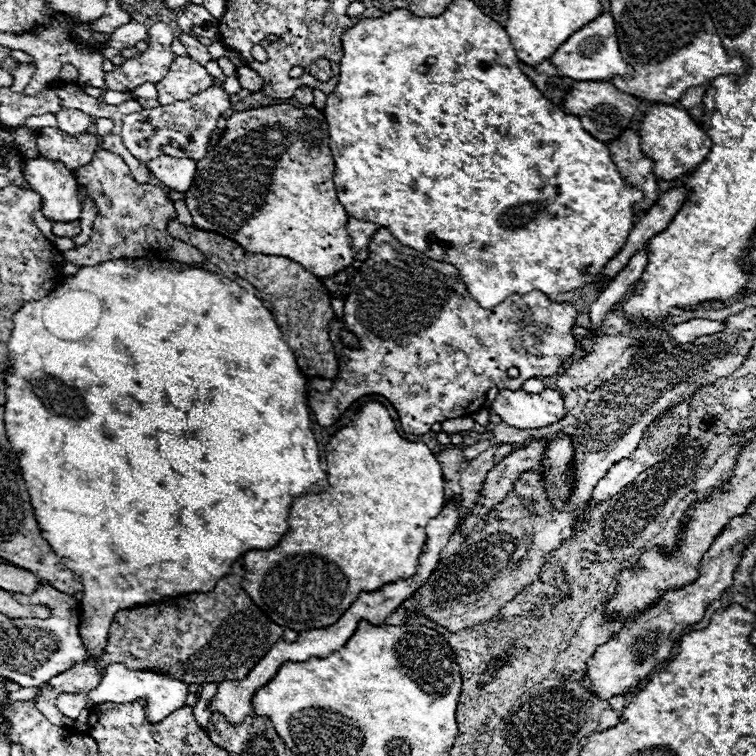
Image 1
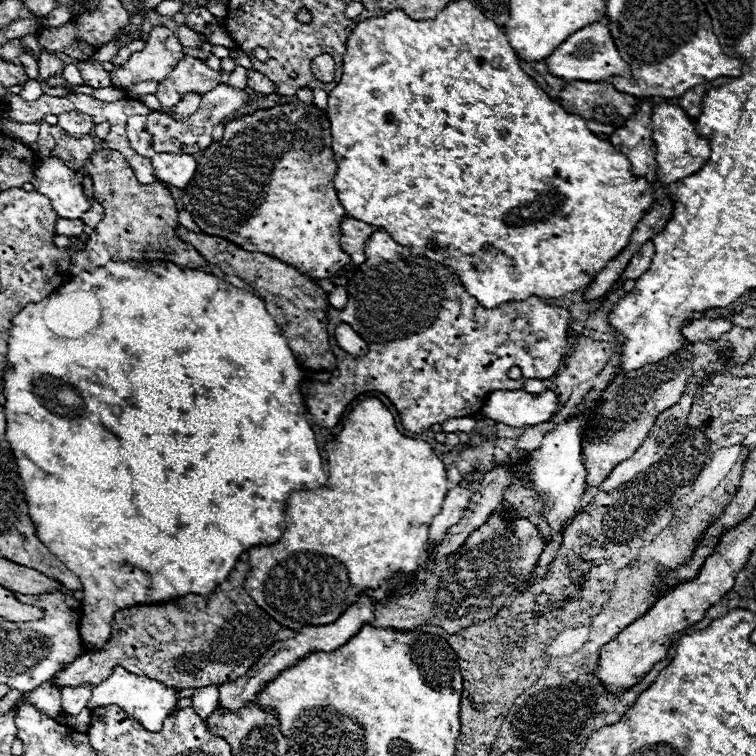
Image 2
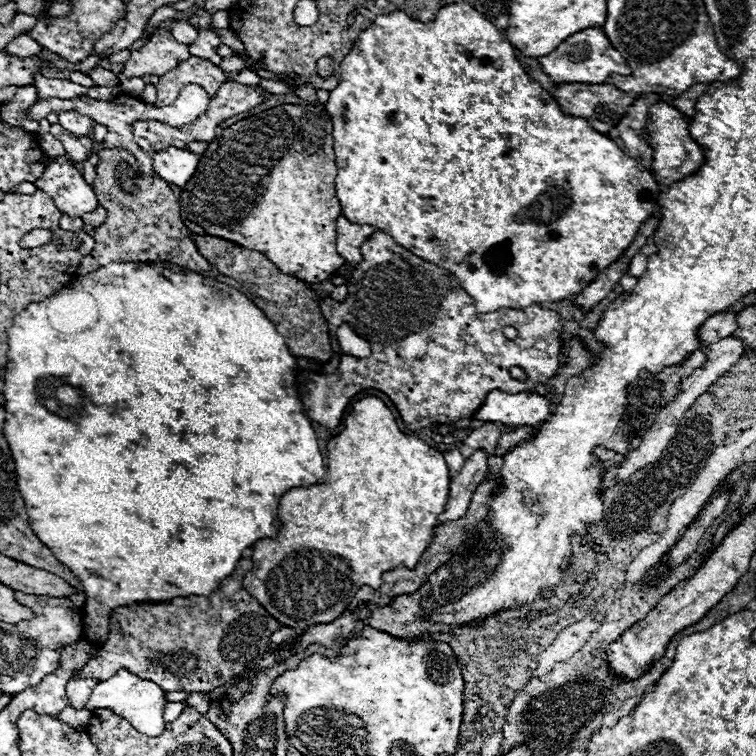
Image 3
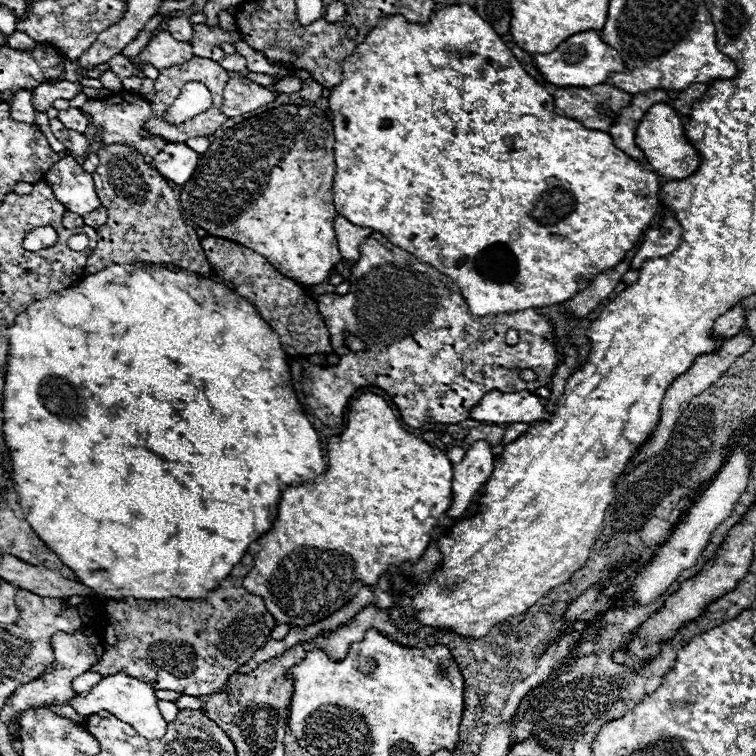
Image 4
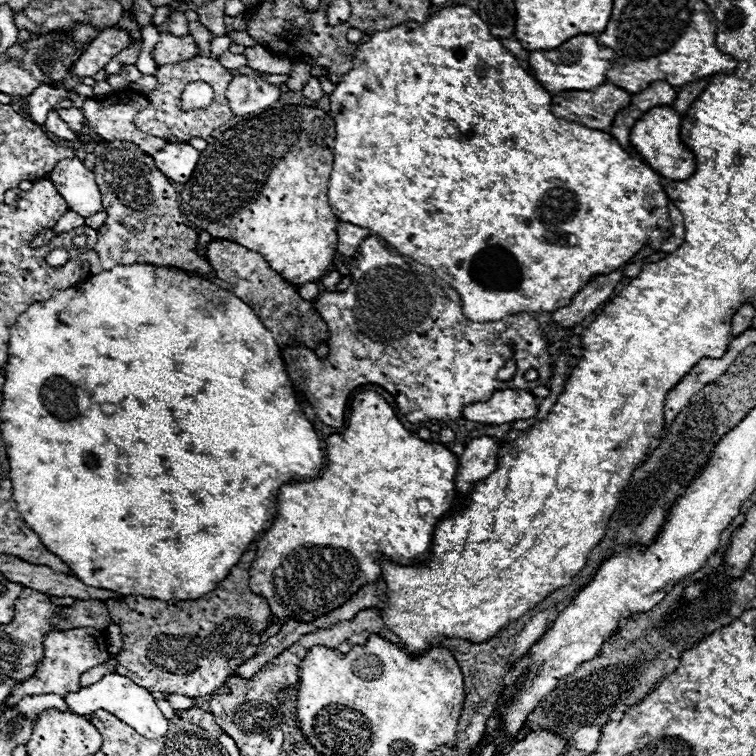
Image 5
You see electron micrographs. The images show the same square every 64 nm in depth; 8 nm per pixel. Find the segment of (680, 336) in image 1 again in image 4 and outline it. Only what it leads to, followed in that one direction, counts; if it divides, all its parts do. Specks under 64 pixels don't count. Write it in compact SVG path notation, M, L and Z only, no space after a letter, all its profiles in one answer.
M736 306L736 308L728 310L724 316L716 318L714 328L712 328L716 338L730 338L742 330L744 330L744 308L740 308L740 306Z

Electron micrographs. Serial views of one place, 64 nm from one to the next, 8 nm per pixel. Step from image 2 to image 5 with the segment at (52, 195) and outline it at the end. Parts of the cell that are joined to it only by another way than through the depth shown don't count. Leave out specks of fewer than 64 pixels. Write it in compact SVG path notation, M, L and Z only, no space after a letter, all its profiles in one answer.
M76 156L60 160L54 172L48 174L48 180L56 184L56 190L60 192L60 196L64 196L72 212L86 218L104 208L100 190L94 182L94 172L88 170Z

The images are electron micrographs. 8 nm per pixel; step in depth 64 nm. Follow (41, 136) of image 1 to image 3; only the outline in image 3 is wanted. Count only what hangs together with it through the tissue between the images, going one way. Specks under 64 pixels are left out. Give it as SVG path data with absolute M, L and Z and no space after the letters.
M52 124L50 132L54 134L56 140L62 142L62 146L66 150L66 156L68 156L68 160L72 160L72 164L84 162L92 154L94 142L88 136L72 136L72 134L64 132L64 128L60 124Z

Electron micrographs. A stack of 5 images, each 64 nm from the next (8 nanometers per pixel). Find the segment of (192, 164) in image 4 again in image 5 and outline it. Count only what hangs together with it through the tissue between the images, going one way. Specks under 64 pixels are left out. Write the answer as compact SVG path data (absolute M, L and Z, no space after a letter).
M166 144L152 158L156 162L156 168L164 172L164 176L168 176L178 184L184 184L192 176L198 164L200 152L194 150L190 144Z

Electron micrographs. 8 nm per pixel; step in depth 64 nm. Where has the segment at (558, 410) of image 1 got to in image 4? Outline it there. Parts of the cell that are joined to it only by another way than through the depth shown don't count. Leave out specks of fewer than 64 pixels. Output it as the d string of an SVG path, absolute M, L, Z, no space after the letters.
M488 392L470 412L472 420L488 424L532 424L546 416L540 396L522 392Z

